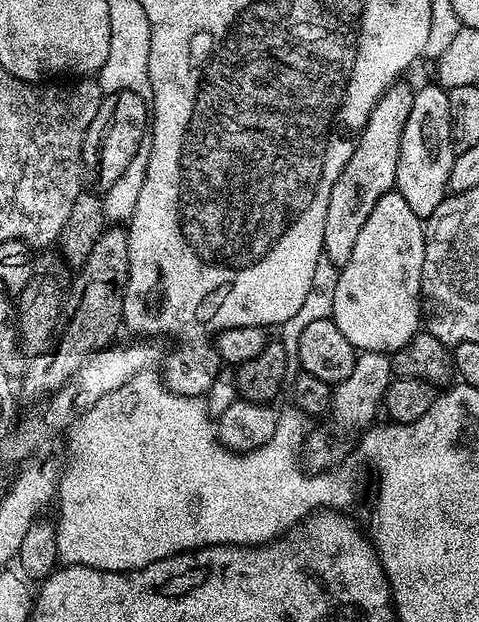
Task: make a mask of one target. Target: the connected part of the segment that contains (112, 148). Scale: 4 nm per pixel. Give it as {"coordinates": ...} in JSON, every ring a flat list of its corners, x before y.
{"coordinates":[[118,92,101,97,100,107,89,124,84,141,84,169,87,177,92,178,100,185,107,188,126,172,130,160,134,160,134,152,138,152,138,144,150,130,149,103,134,92]]}

